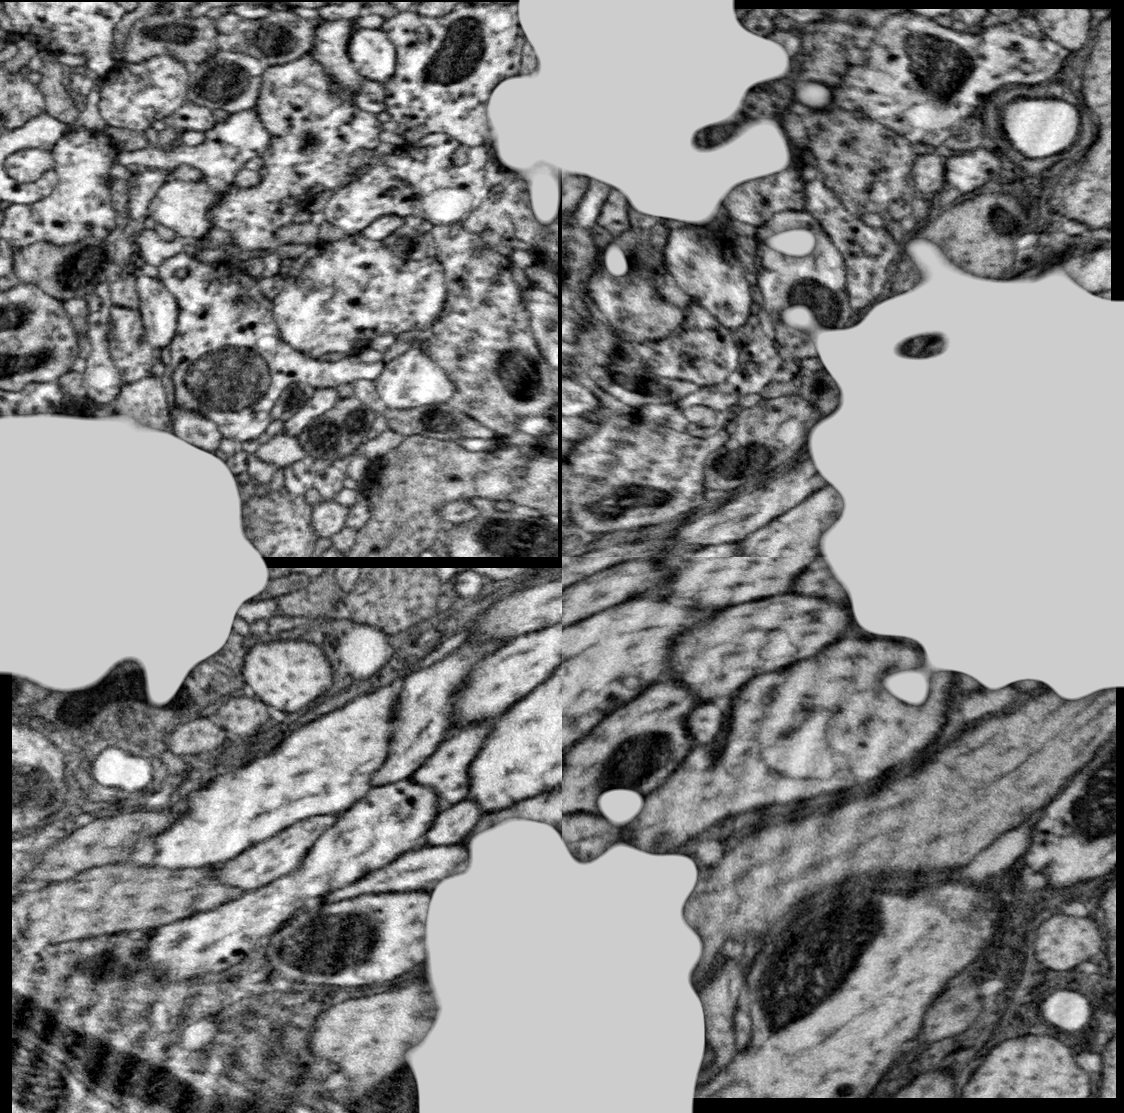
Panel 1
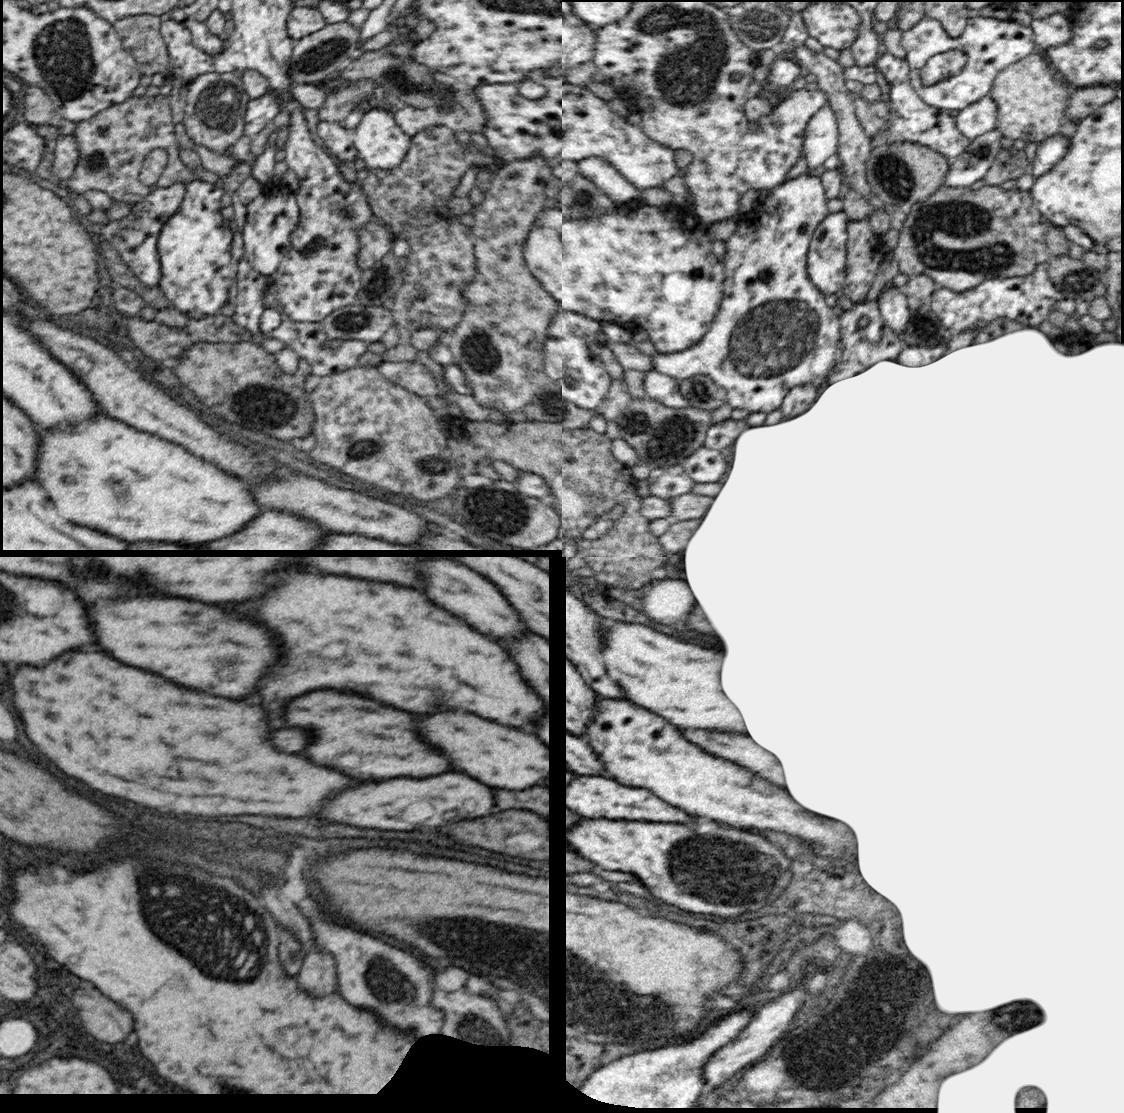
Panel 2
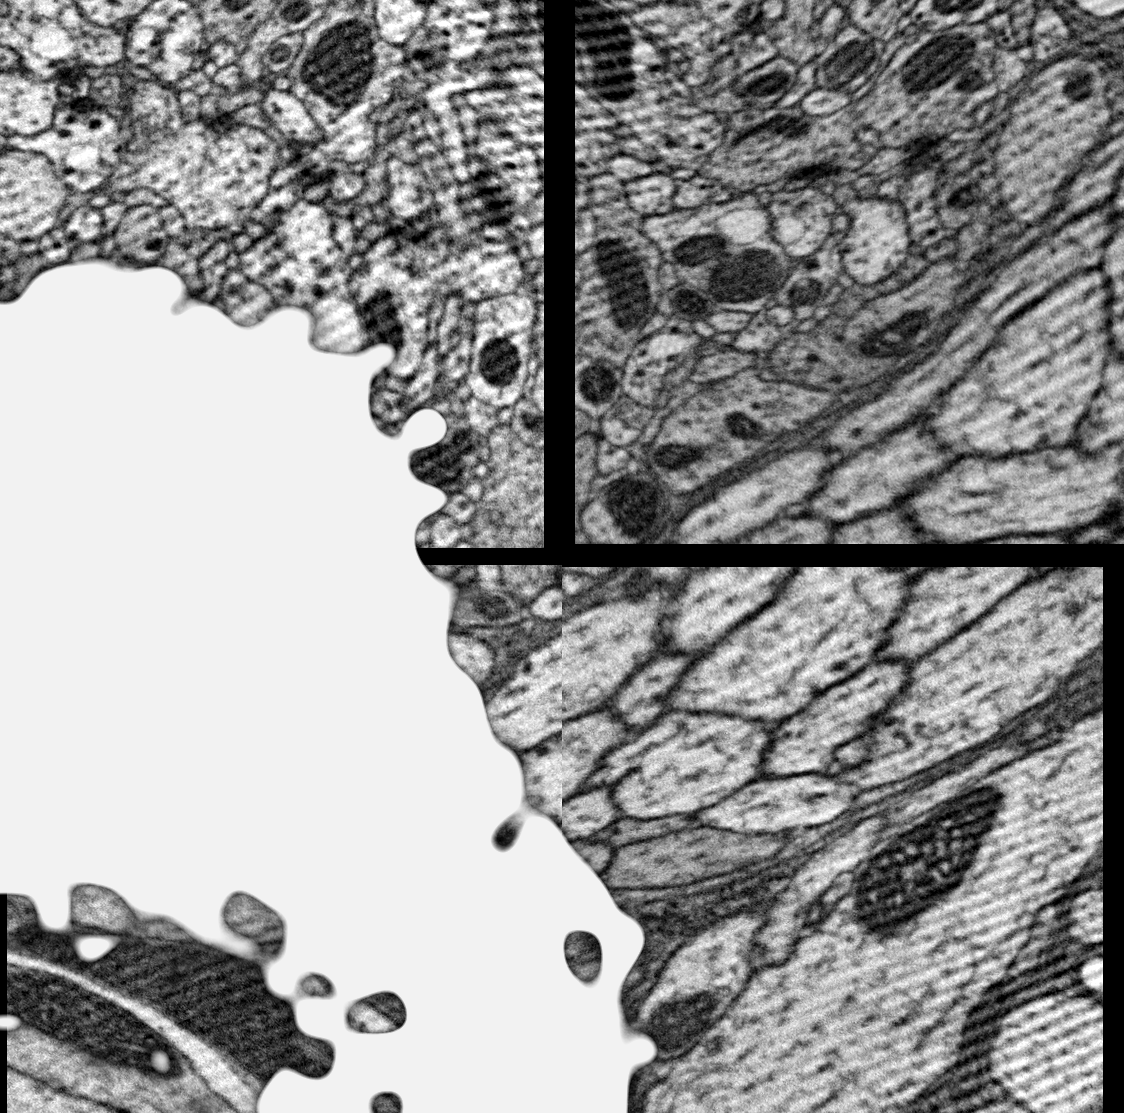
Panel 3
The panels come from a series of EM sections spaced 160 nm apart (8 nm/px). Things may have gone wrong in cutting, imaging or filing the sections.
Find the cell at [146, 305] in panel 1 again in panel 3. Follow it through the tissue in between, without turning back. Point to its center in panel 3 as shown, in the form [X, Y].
[244, 311]

